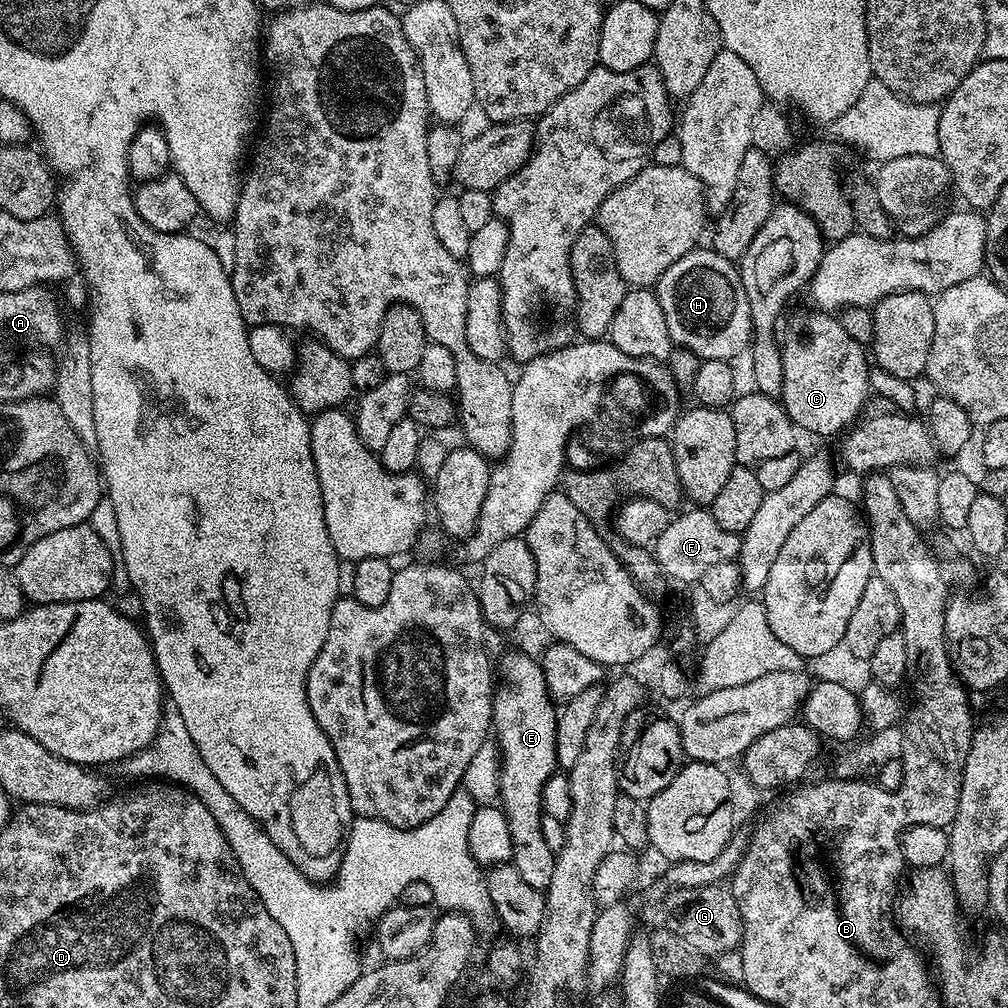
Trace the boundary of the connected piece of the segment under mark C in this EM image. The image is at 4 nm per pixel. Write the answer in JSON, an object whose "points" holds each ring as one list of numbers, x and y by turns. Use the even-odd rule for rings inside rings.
{"points":[[811,311,794,317,788,324,788,333,782,336,785,376,782,403,797,429,805,428,816,436,832,436,857,423,863,403,870,395,870,360,865,345,850,338,835,315]]}

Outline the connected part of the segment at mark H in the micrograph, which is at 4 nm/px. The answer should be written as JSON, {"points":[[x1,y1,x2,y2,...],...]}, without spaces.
{"points":[[700,246,678,258,678,262,674,262,674,266,670,266,670,270,656,281,654,291,662,306,662,314,666,314,666,330,670,330,673,345,690,350,701,360,729,362,735,361,735,356,749,347,752,339,750,305,742,286,740,269,733,261,712,251,711,247]]}

